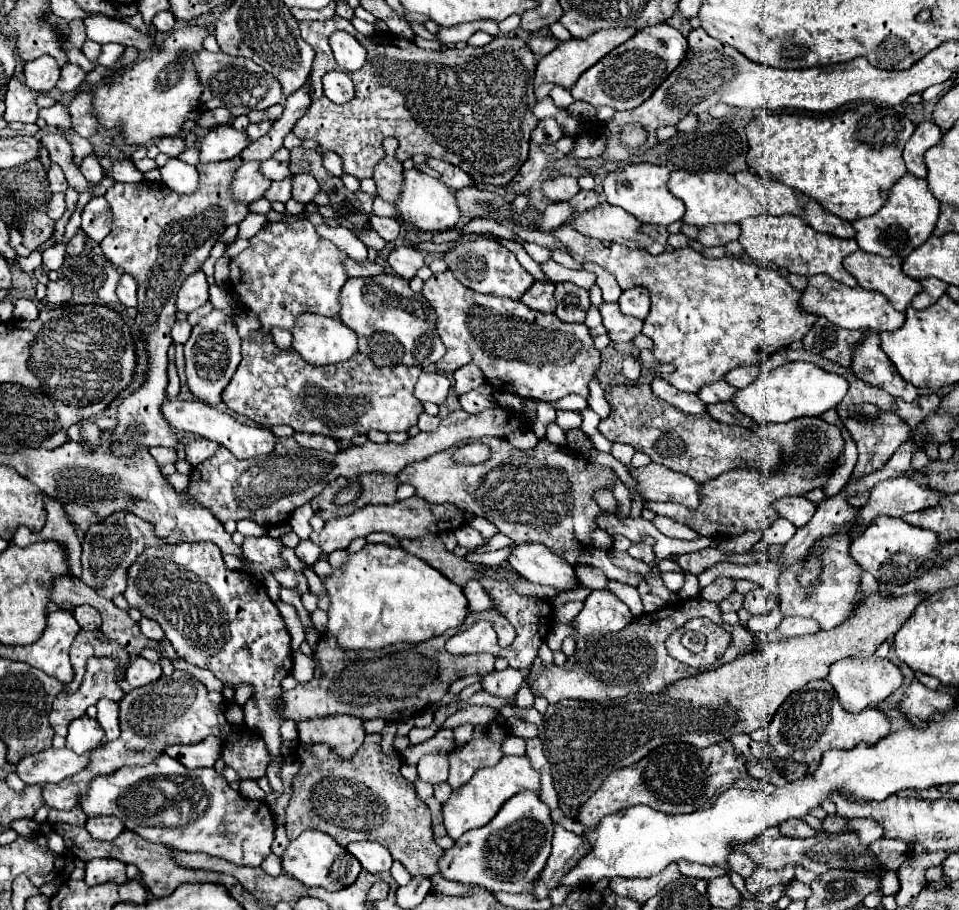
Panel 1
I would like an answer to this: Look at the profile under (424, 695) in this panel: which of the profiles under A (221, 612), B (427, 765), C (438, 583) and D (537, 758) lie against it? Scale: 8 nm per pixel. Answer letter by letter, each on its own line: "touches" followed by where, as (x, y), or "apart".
A: touches (278, 707)
B: apart
C: touches (395, 643)
D: apart

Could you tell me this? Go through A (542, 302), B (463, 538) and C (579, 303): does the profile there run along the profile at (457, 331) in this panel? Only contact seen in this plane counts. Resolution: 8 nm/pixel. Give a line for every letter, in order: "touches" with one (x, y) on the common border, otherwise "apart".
A: touches (534, 309)
B: apart
C: touches (565, 321)

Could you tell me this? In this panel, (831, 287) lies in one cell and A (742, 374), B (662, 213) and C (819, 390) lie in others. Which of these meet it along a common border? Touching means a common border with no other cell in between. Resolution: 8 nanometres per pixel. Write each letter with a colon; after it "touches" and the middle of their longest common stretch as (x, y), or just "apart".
A: apart
B: apart
C: apart

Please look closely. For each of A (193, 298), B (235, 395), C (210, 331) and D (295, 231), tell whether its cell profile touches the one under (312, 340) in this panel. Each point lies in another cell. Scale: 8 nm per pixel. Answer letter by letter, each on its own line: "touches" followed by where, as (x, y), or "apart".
A: apart
B: touches (321, 366)
C: apart
D: touches (312, 312)

